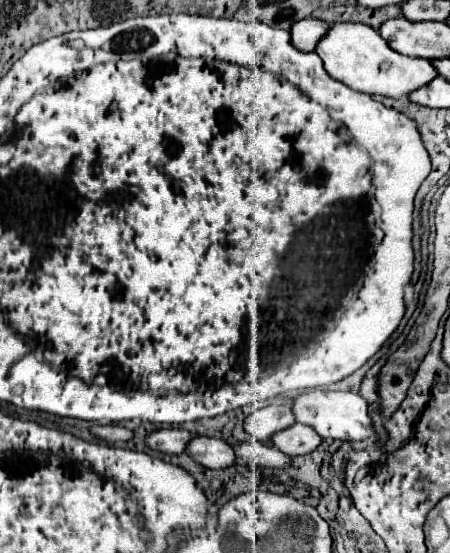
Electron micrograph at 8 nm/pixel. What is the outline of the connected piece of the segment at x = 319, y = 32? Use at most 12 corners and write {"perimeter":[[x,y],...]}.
{"perimeter":[[305,18],[291,28],[293,46],[315,52],[329,24]]}

